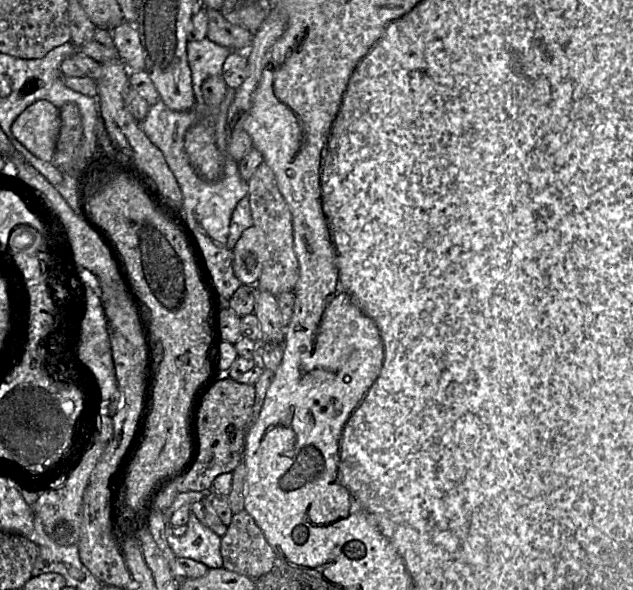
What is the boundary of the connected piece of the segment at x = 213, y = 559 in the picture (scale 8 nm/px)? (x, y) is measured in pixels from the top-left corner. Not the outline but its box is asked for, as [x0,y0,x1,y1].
[165,510,222,569]

